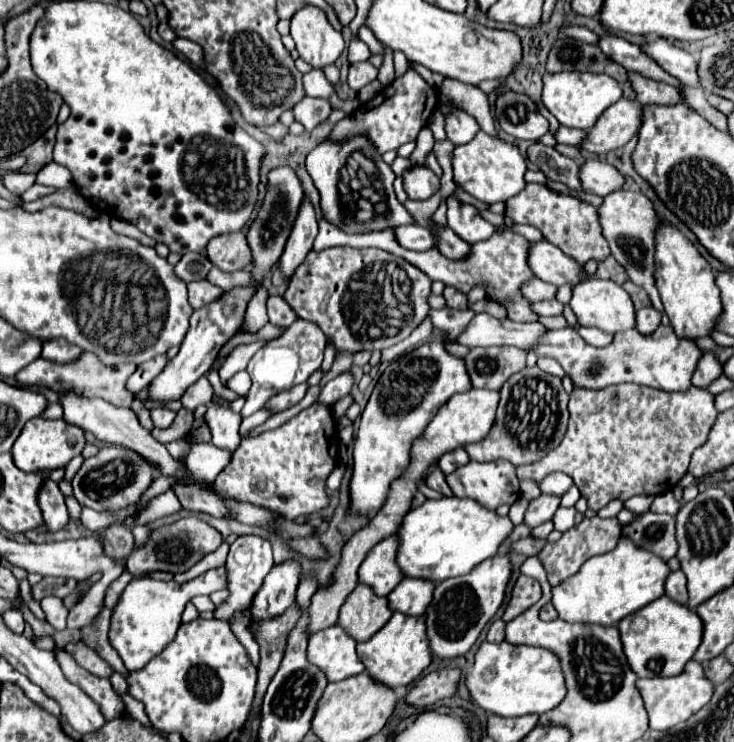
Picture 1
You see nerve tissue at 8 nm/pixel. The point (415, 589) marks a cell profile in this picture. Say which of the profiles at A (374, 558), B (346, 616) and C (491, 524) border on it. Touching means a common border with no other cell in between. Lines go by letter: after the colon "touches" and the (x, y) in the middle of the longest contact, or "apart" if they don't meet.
A: touches (394, 586)
B: touches (389, 605)
C: touches (421, 577)

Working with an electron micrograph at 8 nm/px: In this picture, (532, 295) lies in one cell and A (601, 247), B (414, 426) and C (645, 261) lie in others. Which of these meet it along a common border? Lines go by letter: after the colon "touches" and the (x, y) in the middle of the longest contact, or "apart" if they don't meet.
A: apart
B: apart
C: apart

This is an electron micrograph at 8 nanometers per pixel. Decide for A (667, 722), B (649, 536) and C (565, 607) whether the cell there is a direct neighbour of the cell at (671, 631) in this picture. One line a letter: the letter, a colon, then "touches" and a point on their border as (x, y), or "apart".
A: touches (666, 676)
B: apart
C: touches (641, 609)

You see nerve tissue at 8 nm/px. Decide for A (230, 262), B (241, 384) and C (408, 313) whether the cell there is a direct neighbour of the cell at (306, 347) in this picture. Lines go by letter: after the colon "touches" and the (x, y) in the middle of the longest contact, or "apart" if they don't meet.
A: apart
B: touches (250, 380)
C: touches (316, 325)

